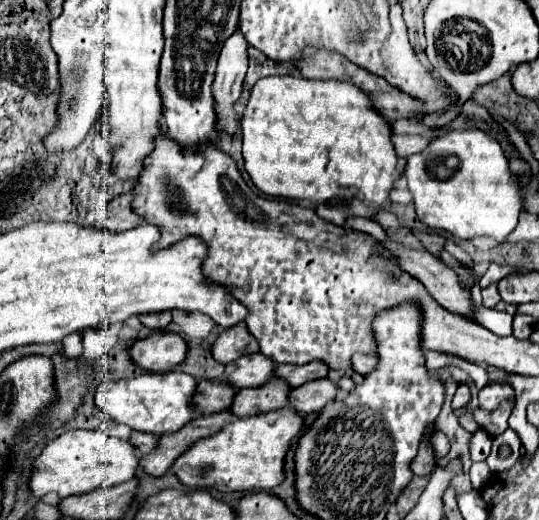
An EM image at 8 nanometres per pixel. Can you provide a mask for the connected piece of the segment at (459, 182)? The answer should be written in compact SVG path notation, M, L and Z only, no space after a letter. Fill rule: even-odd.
M481 130L439 134L423 152L407 158L403 174L413 194L417 218L429 228L445 230L463 240L489 236L505 242L517 226L519 212L523 210L519 186L509 174L499 142Z

